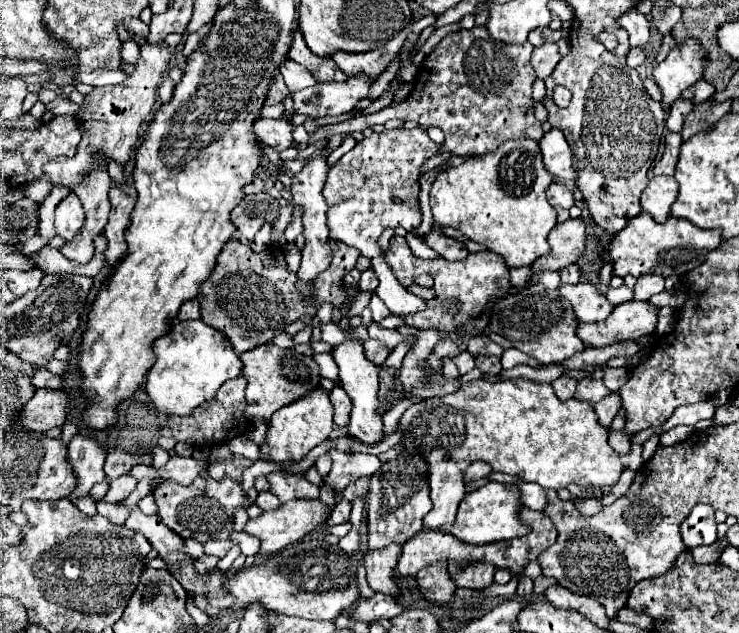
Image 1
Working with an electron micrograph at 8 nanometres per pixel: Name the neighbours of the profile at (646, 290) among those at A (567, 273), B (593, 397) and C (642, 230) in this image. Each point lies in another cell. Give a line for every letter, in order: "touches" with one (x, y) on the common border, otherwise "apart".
A: apart
B: apart
C: touches (652, 274)

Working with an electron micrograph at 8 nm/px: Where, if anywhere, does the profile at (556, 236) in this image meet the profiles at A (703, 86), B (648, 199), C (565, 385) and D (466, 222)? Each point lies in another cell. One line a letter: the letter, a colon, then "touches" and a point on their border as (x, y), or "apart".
A: apart
B: apart
C: apart
D: touches (544, 255)

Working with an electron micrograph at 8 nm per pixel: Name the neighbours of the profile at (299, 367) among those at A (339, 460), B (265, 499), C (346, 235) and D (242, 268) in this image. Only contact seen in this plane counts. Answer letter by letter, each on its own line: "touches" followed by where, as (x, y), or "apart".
A: apart
B: apart
C: apart
D: touches (255, 346)

